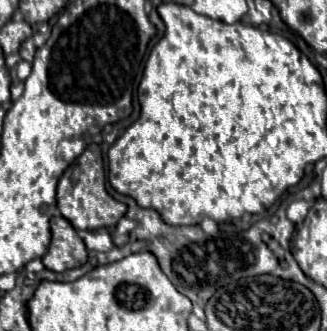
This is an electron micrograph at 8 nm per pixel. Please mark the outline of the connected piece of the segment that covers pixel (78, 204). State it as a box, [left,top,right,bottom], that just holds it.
[58,144,126,230]

